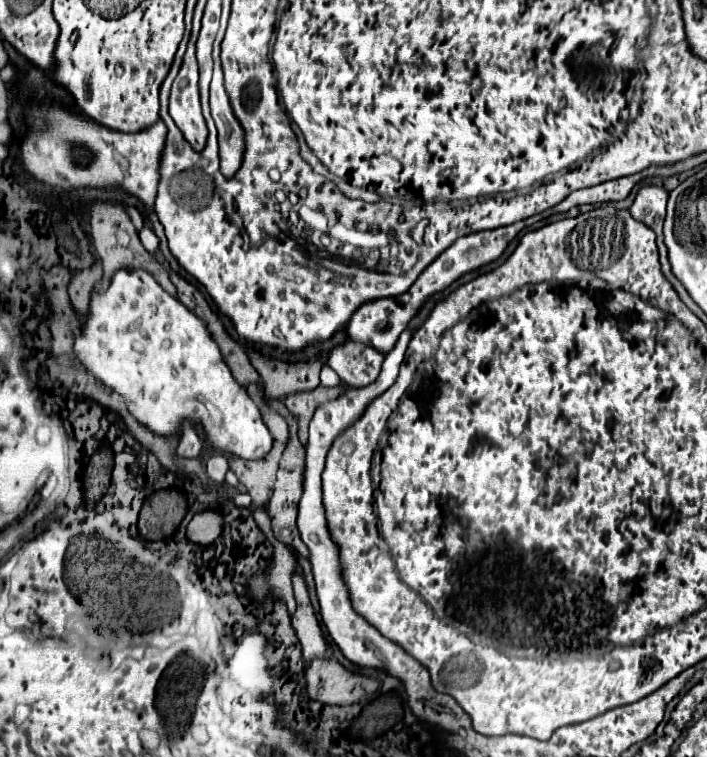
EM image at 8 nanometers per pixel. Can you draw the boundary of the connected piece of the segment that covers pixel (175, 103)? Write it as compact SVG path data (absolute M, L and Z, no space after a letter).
M202 10L194 14L194 28L188 42L188 50L184 54L184 64L172 84L170 92L170 116L176 126L182 130L184 138L194 146L194 150L202 150L206 144L208 128L200 108L200 94L198 94L198 62L196 62L196 48L194 42L200 30Z

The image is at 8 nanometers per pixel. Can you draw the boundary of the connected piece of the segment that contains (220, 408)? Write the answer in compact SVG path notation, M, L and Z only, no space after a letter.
M120 270L114 274L110 288L104 294L92 294L90 316L84 320L84 332L74 344L76 356L86 366L88 374L104 382L112 392L118 392L128 410L156 434L174 434L182 430L182 420L202 424L206 442L222 454L258 460L272 448L272 436L264 426L252 398L238 382L234 382L222 354L212 342L204 322L200 322L178 298L170 296L144 270Z

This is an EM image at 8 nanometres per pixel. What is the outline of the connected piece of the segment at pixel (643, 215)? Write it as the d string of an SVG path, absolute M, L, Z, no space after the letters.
M646 186L636 194L636 200L630 208L630 214L632 214L632 218L636 218L638 222L644 222L646 226L650 226L656 232L662 274L672 282L674 274L670 272L670 264L668 264L668 258L666 258L666 246L664 246L664 238L662 238L662 224L664 224L664 216L666 216L666 200L668 200L668 192L664 188Z

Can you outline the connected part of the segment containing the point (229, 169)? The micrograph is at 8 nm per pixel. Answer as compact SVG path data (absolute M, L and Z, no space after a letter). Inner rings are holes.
M218 142L218 146L220 146L220 172L226 178L232 178L242 164L244 142Z

